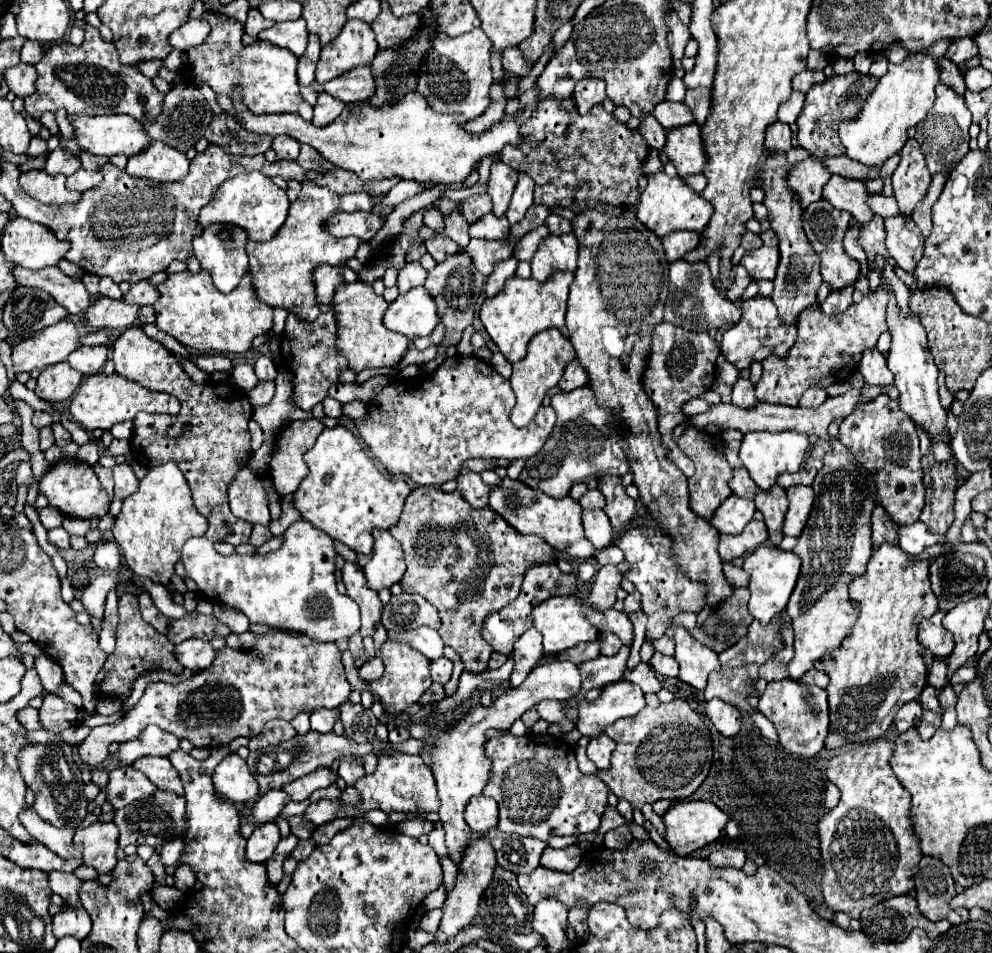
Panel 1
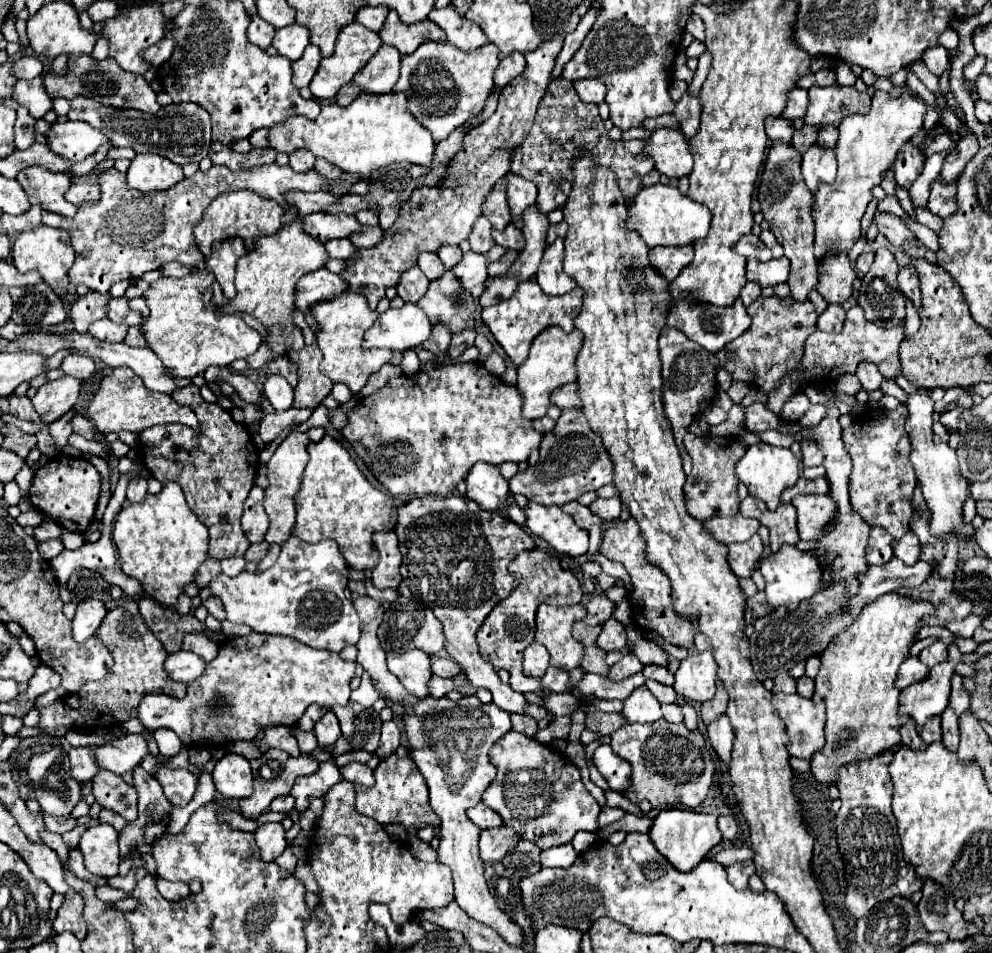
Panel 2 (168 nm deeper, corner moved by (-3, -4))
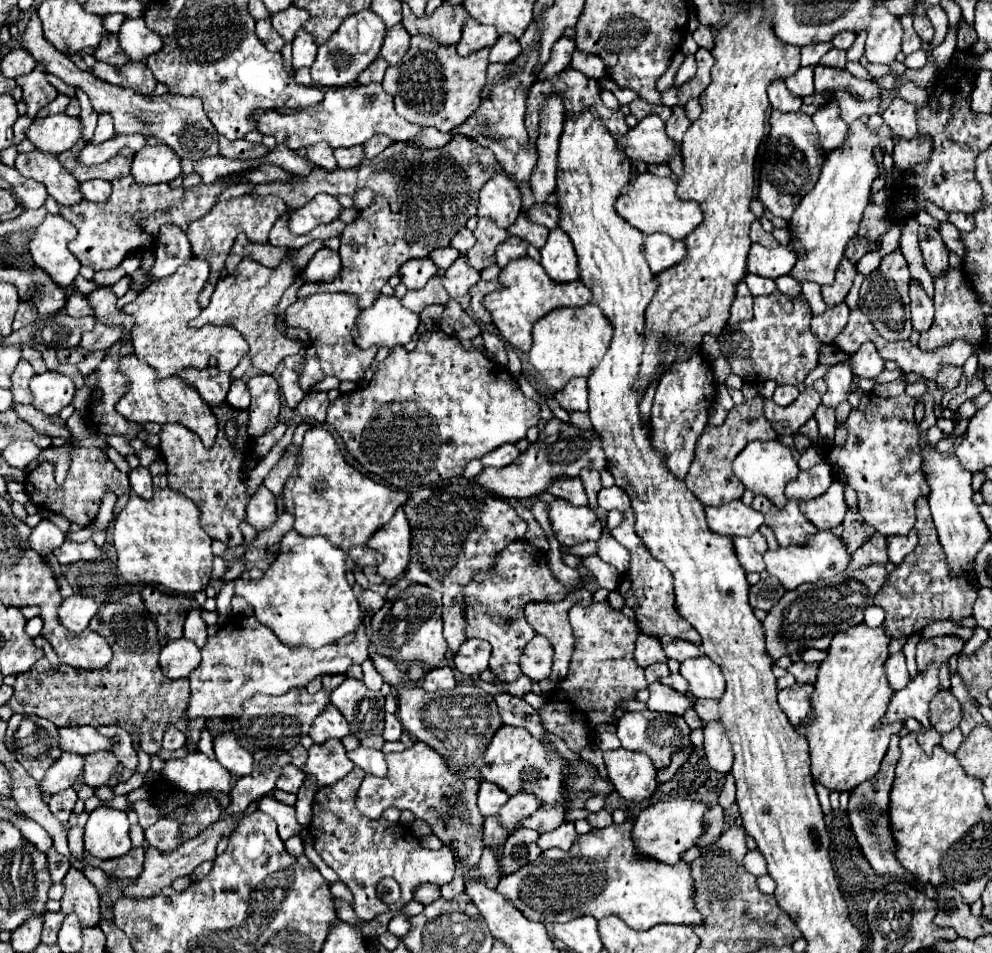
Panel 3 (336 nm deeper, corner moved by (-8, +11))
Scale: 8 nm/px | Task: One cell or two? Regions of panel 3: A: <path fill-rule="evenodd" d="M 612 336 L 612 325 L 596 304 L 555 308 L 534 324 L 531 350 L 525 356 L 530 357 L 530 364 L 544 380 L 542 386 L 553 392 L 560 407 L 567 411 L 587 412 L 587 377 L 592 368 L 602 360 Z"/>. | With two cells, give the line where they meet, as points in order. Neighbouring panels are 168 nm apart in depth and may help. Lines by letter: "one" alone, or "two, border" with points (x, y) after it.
A: two, border (586, 377), (575, 376), (553, 393)

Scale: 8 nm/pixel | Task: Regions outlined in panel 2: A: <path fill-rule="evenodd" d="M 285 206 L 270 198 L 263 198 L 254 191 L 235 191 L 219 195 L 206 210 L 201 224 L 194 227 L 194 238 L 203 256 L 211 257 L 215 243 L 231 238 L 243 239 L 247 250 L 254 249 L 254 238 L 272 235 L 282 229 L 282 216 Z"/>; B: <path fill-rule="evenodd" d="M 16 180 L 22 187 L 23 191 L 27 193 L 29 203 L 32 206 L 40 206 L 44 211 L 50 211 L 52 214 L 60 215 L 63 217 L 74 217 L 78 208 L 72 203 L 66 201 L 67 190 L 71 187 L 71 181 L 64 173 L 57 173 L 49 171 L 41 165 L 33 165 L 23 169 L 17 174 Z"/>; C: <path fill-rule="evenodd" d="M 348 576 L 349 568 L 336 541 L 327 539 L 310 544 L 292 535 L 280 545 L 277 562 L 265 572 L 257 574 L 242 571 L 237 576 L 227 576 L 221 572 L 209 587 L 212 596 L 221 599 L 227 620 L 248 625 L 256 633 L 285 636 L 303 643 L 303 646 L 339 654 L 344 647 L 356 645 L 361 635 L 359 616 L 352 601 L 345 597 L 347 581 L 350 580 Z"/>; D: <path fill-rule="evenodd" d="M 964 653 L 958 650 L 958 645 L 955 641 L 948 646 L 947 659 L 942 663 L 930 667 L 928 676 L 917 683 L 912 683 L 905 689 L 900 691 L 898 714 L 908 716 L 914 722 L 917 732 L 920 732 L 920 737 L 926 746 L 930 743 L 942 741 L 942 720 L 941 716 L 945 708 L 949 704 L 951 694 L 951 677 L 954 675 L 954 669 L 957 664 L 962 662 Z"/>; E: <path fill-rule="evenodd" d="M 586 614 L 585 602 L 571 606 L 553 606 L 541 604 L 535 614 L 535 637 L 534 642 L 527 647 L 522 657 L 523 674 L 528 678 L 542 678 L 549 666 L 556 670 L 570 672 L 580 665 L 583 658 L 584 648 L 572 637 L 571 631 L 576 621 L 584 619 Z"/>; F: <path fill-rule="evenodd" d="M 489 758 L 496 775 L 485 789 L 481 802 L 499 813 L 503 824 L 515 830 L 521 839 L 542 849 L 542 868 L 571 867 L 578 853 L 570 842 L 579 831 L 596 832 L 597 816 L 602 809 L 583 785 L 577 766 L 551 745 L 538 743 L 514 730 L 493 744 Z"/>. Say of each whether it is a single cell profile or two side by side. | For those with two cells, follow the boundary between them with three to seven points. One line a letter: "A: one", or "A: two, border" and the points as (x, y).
A: one
B: one
C: one
D: two, border (939, 716), (931, 716), (922, 725), (920, 731)
E: two, border (534, 642), (538, 642), (548, 652), (550, 665)
F: two, border (569, 843), (565, 842), (542, 850)

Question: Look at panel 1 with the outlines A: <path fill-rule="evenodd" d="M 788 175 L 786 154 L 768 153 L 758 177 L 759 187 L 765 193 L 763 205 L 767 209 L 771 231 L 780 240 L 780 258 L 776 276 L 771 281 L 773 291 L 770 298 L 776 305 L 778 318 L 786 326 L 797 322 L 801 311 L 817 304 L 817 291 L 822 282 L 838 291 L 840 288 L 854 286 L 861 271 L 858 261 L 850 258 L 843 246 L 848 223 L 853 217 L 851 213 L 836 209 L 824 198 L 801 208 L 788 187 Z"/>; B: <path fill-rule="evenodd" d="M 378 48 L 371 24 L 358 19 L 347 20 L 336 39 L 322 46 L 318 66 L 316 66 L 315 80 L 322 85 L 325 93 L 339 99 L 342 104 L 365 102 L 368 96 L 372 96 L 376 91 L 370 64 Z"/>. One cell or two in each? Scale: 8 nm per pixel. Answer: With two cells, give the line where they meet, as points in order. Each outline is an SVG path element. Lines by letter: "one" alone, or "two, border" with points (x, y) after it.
A: two, border (803, 208), (802, 228), (807, 241), (819, 258), (819, 273), (823, 281)
B: two, border (369, 65), (361, 64), (354, 66), (350, 70), (330, 78), (322, 85)

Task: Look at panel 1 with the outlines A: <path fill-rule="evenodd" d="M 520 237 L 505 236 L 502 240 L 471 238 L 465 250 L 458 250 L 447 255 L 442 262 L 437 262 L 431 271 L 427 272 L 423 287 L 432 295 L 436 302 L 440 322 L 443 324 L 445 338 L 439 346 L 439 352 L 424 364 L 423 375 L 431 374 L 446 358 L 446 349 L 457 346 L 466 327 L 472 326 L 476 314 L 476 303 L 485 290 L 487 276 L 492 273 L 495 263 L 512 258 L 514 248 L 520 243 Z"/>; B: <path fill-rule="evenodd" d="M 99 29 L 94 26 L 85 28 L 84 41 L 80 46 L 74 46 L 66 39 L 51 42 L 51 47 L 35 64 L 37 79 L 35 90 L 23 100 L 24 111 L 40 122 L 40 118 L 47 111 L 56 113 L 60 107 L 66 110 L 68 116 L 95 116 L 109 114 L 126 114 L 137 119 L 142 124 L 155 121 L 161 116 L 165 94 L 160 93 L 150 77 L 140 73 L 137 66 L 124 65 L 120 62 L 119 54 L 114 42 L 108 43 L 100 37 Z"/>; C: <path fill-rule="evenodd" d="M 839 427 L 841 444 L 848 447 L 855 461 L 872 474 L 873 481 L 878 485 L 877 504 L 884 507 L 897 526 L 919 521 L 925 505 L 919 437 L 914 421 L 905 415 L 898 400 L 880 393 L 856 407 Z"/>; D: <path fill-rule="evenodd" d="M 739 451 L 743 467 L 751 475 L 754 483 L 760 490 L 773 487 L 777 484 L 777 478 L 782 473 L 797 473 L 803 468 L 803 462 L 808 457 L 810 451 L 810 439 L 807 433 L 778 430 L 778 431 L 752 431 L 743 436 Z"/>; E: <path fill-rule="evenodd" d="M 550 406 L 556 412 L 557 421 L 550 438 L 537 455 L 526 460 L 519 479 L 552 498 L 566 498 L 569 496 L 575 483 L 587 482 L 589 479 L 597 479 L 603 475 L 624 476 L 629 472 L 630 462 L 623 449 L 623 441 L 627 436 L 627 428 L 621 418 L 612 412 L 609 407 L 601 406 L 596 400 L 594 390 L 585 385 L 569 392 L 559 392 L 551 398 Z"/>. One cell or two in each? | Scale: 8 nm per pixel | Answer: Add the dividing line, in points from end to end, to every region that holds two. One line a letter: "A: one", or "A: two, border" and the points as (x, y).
A: two, border (465, 249), (474, 265), (486, 276)
B: one
C: one
D: one
E: one

